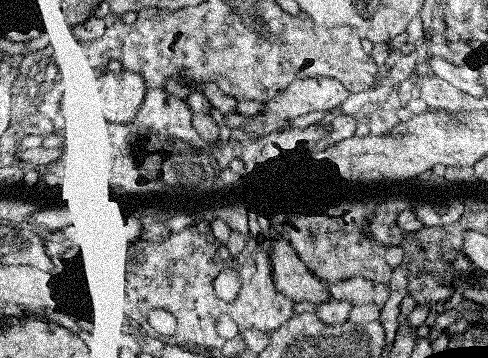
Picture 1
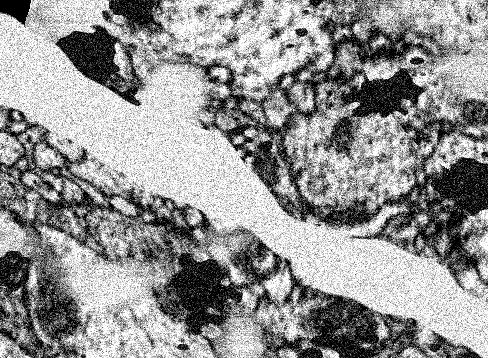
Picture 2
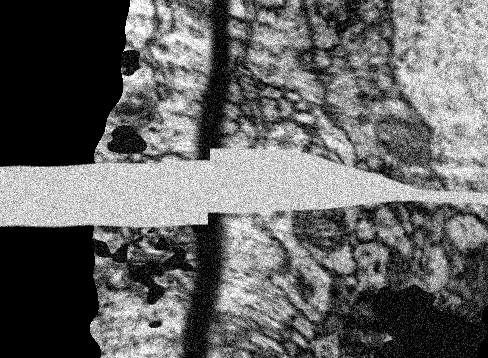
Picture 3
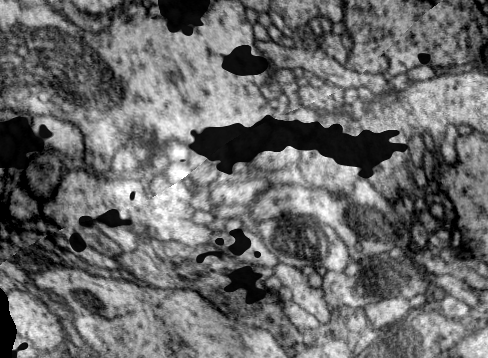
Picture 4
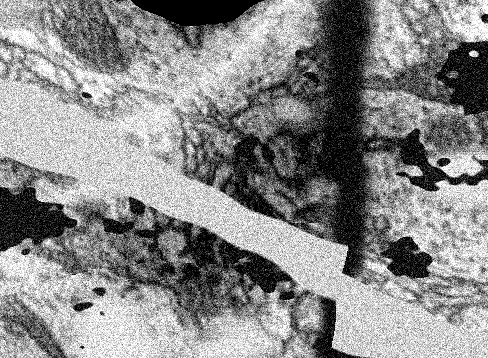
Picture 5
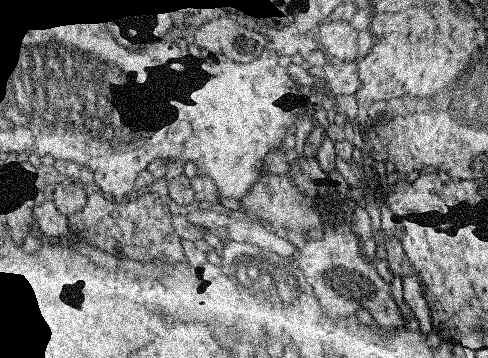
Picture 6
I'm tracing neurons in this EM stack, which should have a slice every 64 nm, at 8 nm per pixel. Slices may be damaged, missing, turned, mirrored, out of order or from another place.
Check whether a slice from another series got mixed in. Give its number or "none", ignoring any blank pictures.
1

